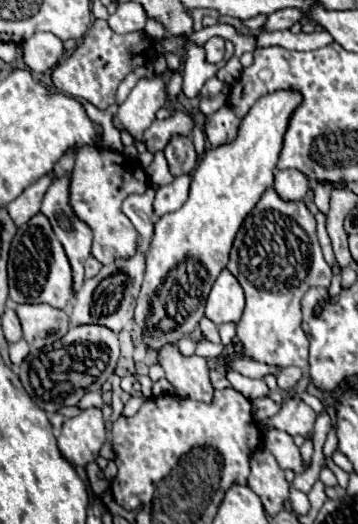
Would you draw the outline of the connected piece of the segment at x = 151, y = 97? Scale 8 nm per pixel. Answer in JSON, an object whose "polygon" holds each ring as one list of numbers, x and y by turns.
{"polygon":[[156,53,152,57,152,77,140,79,116,111,114,125,118,129,126,129,132,137,142,139,144,129,156,119,156,111,166,105,166,71,166,59]]}

